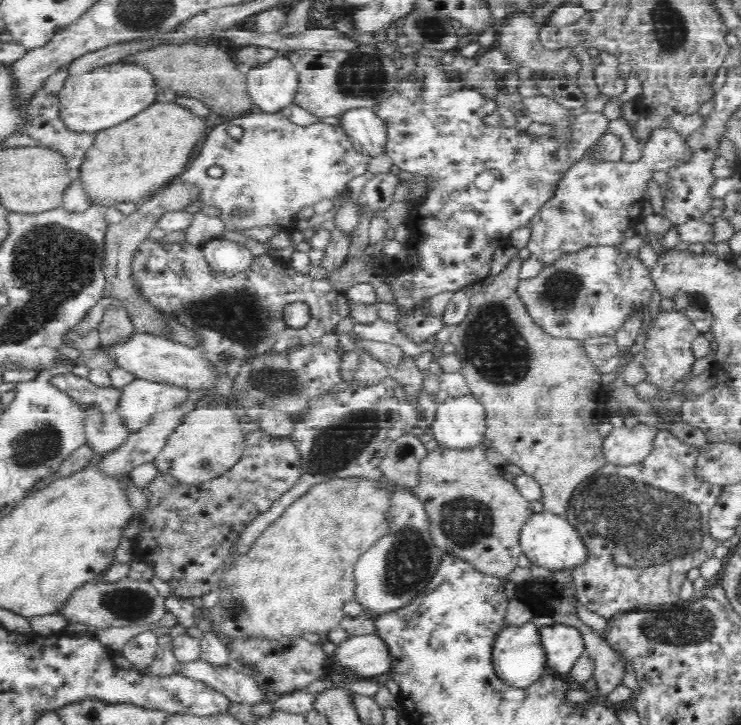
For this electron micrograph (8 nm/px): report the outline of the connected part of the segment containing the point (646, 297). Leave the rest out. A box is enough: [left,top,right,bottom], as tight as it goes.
[517,247,654,341]

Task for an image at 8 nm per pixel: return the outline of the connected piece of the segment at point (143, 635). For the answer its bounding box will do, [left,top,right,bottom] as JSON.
[121,628,159,670]

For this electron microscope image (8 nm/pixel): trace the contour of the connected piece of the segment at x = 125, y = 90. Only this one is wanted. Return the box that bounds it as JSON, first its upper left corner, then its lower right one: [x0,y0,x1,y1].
[59,64,157,135]

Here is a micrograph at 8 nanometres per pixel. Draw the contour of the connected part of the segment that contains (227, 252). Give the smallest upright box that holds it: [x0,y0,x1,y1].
[201,239,253,275]

